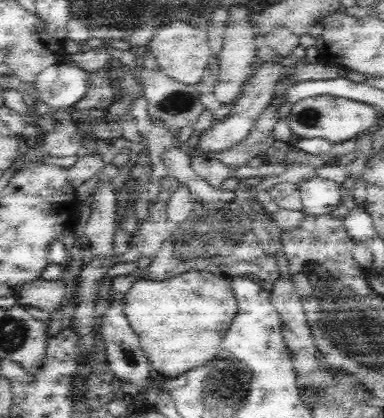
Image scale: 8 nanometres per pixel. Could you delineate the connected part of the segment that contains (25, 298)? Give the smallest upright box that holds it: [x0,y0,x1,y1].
[16,278,66,312]

